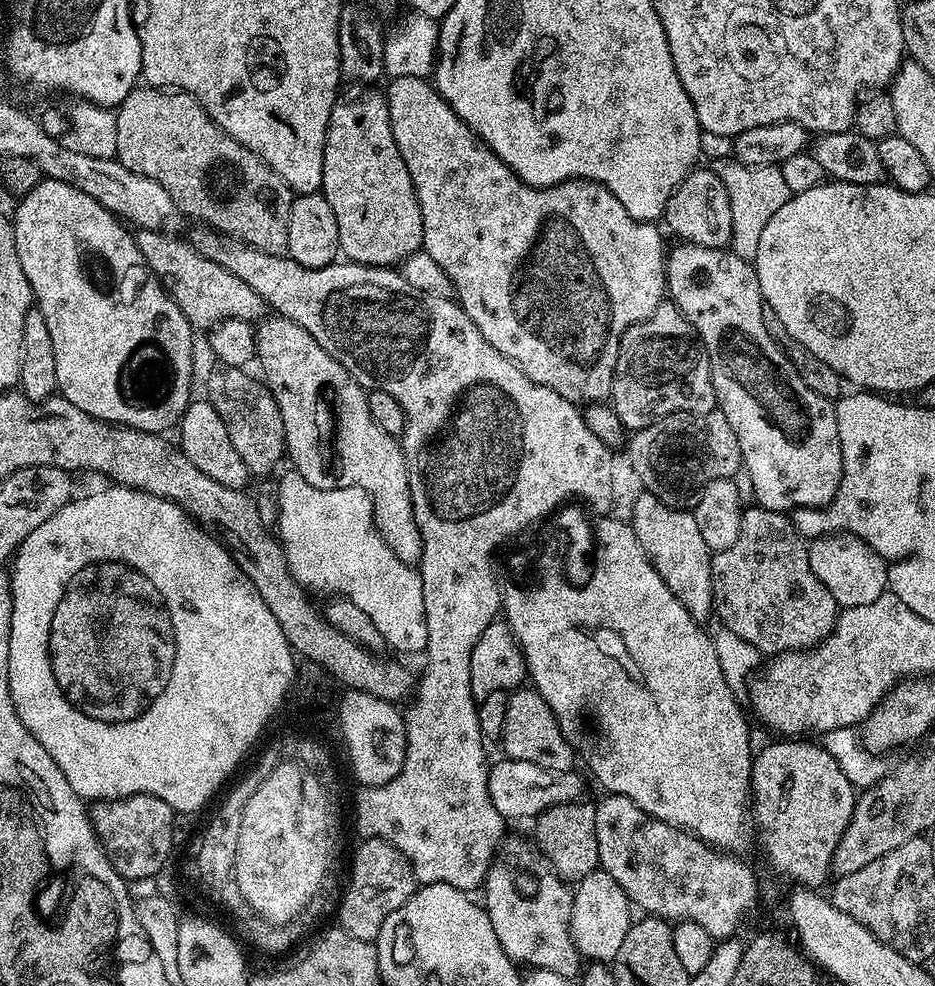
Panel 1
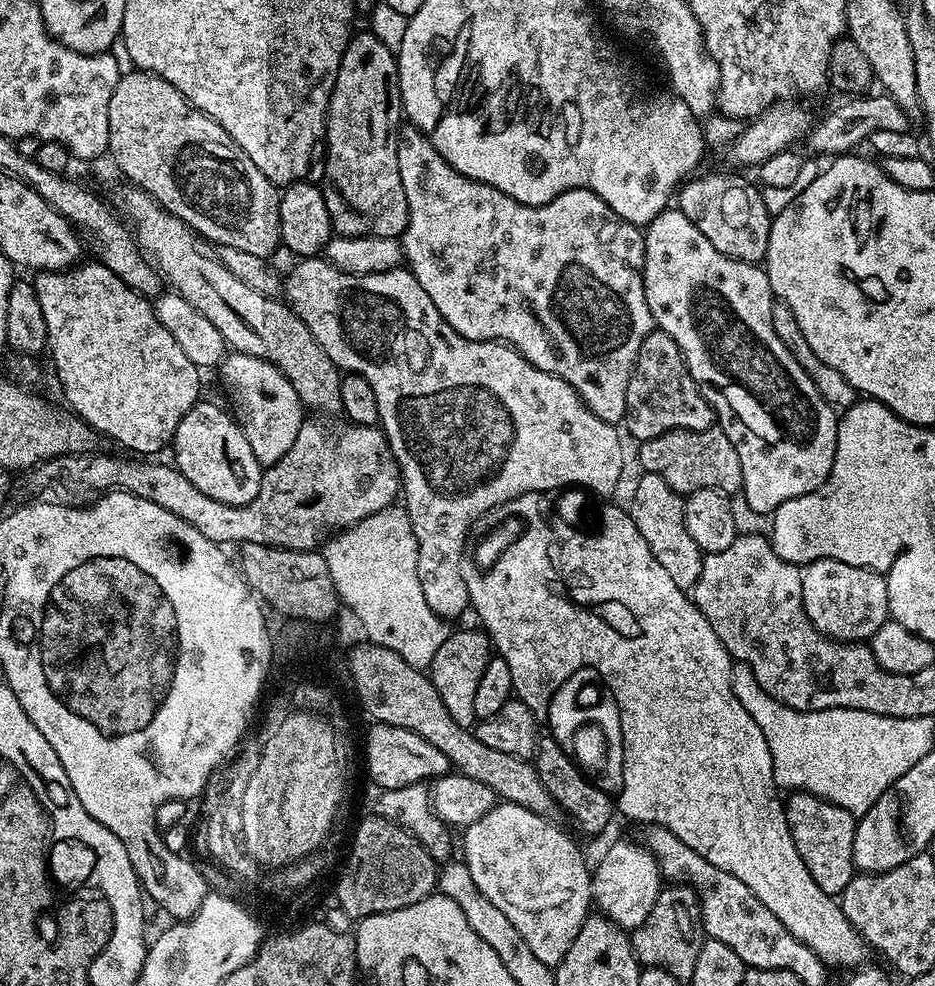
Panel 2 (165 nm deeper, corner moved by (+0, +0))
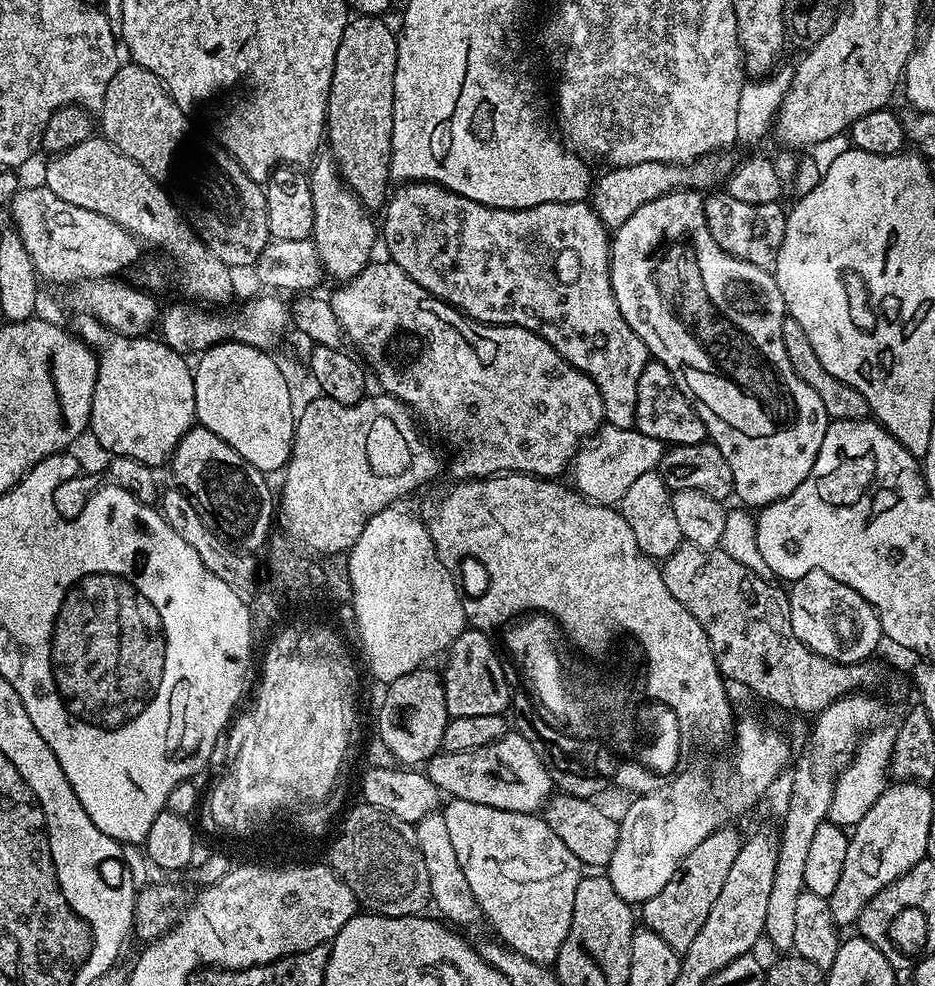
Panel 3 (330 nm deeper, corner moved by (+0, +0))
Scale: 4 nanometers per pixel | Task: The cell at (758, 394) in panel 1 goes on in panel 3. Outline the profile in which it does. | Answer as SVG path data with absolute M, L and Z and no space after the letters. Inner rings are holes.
M681 190L671 192L662 198L654 198L630 218L621 228L615 229L611 237L612 242L612 289L614 298L618 302L618 310L622 310L622 318L642 338L642 342L648 347L651 359L662 362L666 370L674 378L678 387L687 394L689 400L696 405L696 412L702 418L702 422L708 431L708 440L722 450L722 458L726 458L726 463L730 466L730 474L734 474L734 496L741 505L752 510L765 508L767 504L778 502L786 498L810 474L814 462L818 458L818 450L822 450L822 438L826 438L826 430L829 426L826 406L822 406L822 401L818 399L818 394L794 374L794 366L790 366L790 358L786 358L786 346L782 346L782 322L786 315L782 290L778 290L778 282L775 275L769 269L759 268L750 262L742 262L742 258L734 258L714 242L714 234L710 234L710 226L706 226L706 214L704 213L704 196L696 190Z

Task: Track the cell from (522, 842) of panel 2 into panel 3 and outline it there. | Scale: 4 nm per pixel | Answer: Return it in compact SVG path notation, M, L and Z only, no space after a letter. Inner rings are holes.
M449 799L443 805L442 811L446 818L446 827L450 829L450 840L454 845L454 852L458 854L458 862L462 866L462 874L466 874L466 882L470 882L470 890L478 902L483 919L492 923L493 930L497 932L493 933L513 952L530 958L535 964L551 965L555 961L558 950L562 950L562 942L566 942L566 934L570 930L570 918L574 914L574 894L577 893L578 882L582 878L582 865L578 862L578 858L574 858L574 854L566 850L562 838L558 838L558 834L554 834L554 830L550 830L550 826L539 815L500 810L494 806L478 806L478 802L453 799Z

